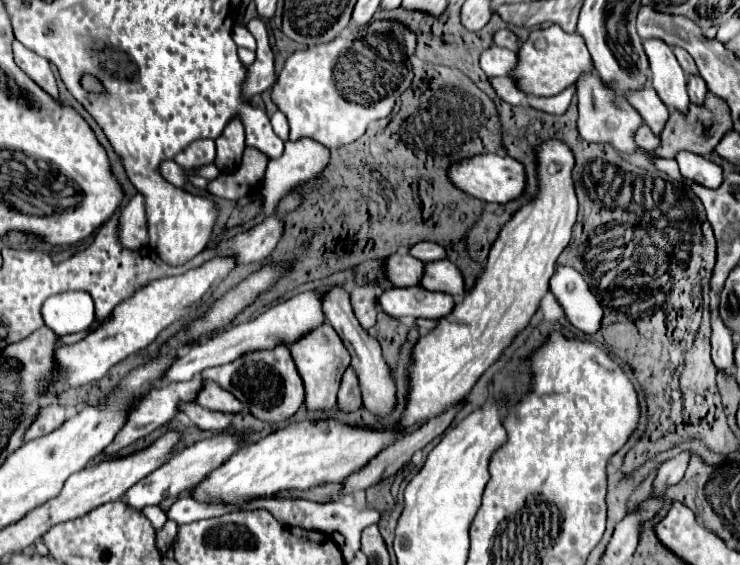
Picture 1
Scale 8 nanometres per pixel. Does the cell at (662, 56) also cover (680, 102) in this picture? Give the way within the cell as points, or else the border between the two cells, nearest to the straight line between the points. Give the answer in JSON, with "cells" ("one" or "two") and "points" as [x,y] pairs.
{"cells":"one","points":[[672,76]]}

